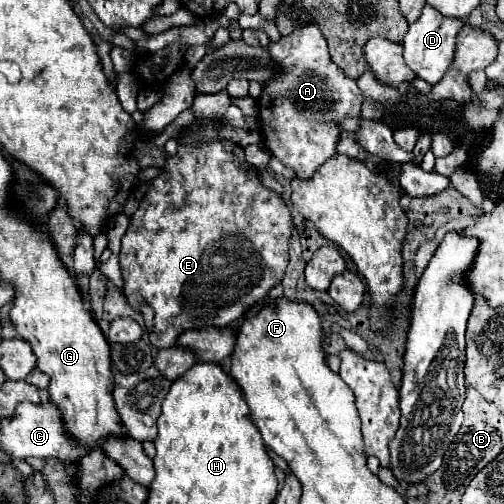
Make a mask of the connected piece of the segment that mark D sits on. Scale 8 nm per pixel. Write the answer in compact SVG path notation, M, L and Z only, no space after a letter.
M424 5L424 11L416 23L410 25L402 45L404 45L404 61L406 65L416 73L416 77L424 79L430 85L436 85L448 67L454 61L454 47L456 47L456 35L462 29L462 19L446 19L444 15L438 15L434 7Z

